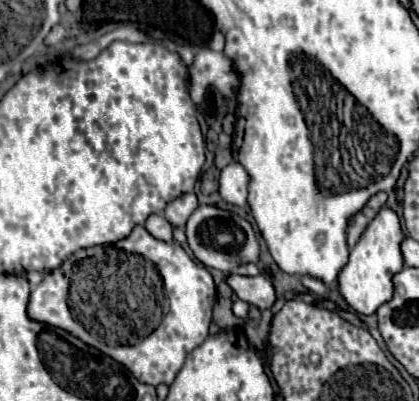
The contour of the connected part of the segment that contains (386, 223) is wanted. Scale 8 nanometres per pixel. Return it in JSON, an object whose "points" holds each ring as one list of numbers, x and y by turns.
{"points":[[381,208,373,222,363,232,361,240,351,248,349,262,341,268,337,276,337,286,345,302,361,316,375,314,377,308,391,300,393,296,393,274,403,268,403,254,399,250,403,242,403,232,399,224,399,216,391,208]]}

